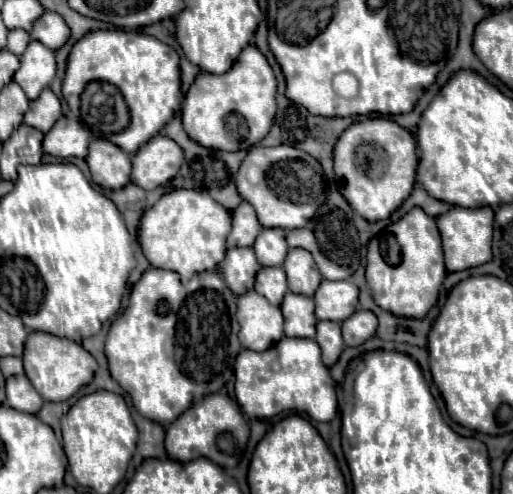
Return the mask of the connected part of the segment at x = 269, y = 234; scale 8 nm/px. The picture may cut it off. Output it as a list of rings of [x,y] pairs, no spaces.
[[[272,227],[272,229],[262,229],[262,233],[256,237],[254,243],[254,253],[258,257],[258,263],[264,267],[278,267],[284,263],[284,257],[288,253],[286,245],[286,231]]]

